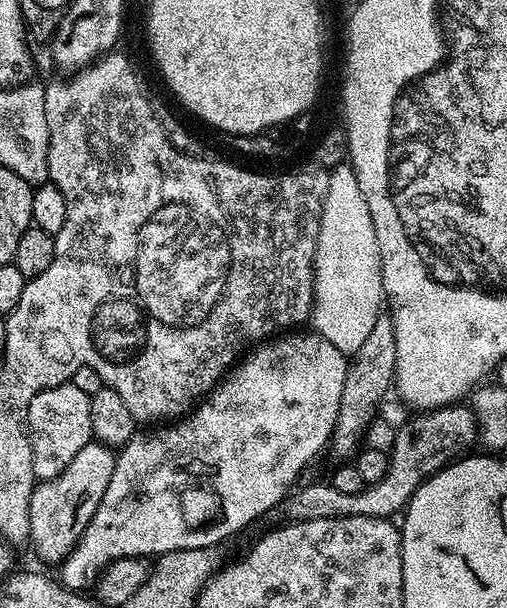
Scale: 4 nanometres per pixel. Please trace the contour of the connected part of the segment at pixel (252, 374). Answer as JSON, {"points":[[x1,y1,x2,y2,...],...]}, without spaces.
{"points":[[294,330,289,334,267,339,257,345,249,355,239,359,231,367,225,377,206,393,201,403,185,418,179,419,169,426,155,427,158,428,155,432,135,431,134,437,128,443,123,444,117,453,112,470,112,482,108,482,108,490,104,490,104,498,100,498,100,506,96,506,96,514,92,514,92,522,88,522,84,534,78,539,78,545,71,550,70,555,60,565,62,587,71,590,93,589,98,577,102,575,102,571,113,560,119,560,122,556,157,558,163,556,165,552,175,552,176,550,213,548,221,545,221,540,226,540,229,536,244,531,253,520,260,519,265,512,270,512,273,508,275,511,281,505,286,493,295,487,296,481,294,479,305,470,306,463,325,444,331,443,336,426,336,414,340,410,340,394,344,390,344,378,346,377,346,365,348,363,347,353,336,350,336,346,332,346,332,342,328,342,313,330,302,331,306,330]]}

